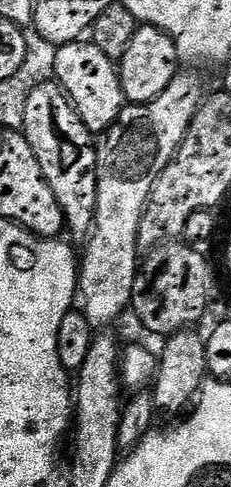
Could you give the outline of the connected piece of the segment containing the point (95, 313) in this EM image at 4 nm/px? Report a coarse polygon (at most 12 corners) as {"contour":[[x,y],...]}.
{"contour":[[179,71],[96,144],[78,272],[93,330],[132,303],[138,226],[206,91]]}

